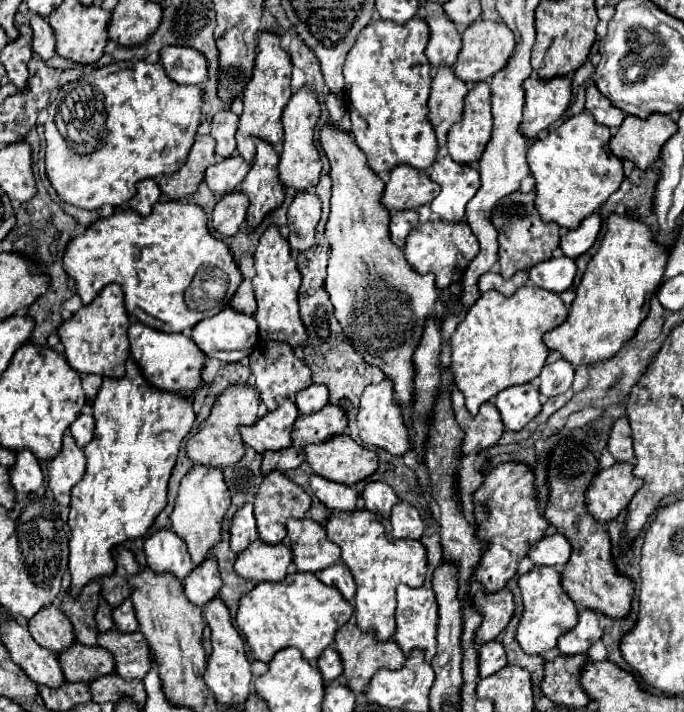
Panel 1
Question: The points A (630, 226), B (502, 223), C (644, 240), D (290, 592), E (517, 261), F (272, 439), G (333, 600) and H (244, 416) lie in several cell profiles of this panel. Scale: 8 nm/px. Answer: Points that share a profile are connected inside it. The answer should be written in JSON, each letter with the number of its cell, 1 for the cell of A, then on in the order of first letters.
{"A":1,"B":2,"C":1,"D":3,"E":2,"F":4,"G":3,"H":5}

